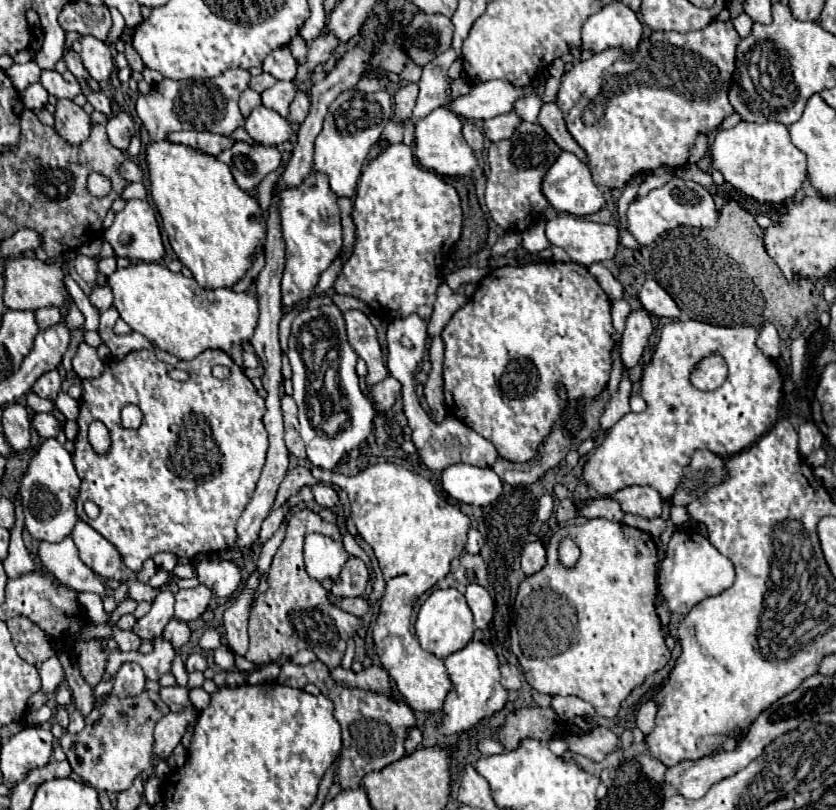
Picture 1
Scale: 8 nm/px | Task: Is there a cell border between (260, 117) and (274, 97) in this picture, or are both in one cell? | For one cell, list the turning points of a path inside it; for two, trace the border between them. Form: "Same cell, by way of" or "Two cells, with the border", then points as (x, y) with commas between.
Two cells, with the border (262, 103), (267, 108), (272, 108), (274, 111), (279, 112), (281, 116), (288, 117)

